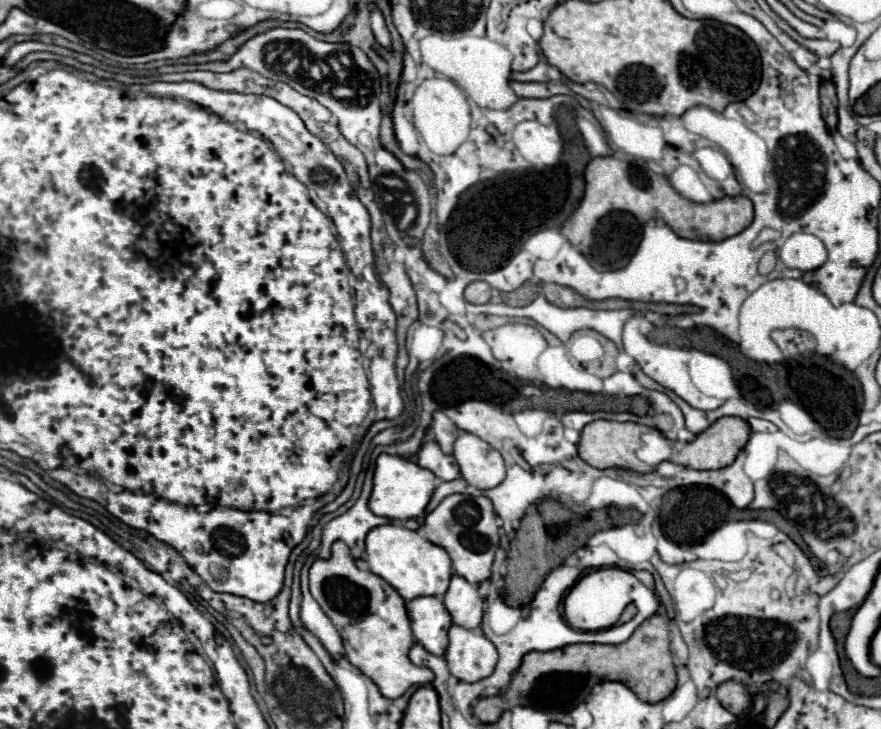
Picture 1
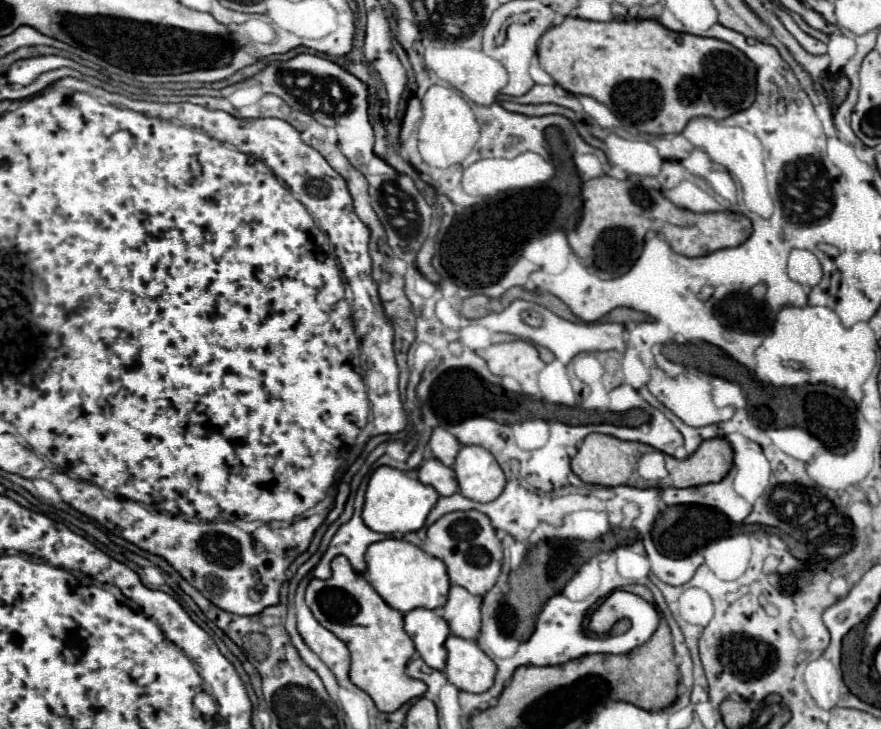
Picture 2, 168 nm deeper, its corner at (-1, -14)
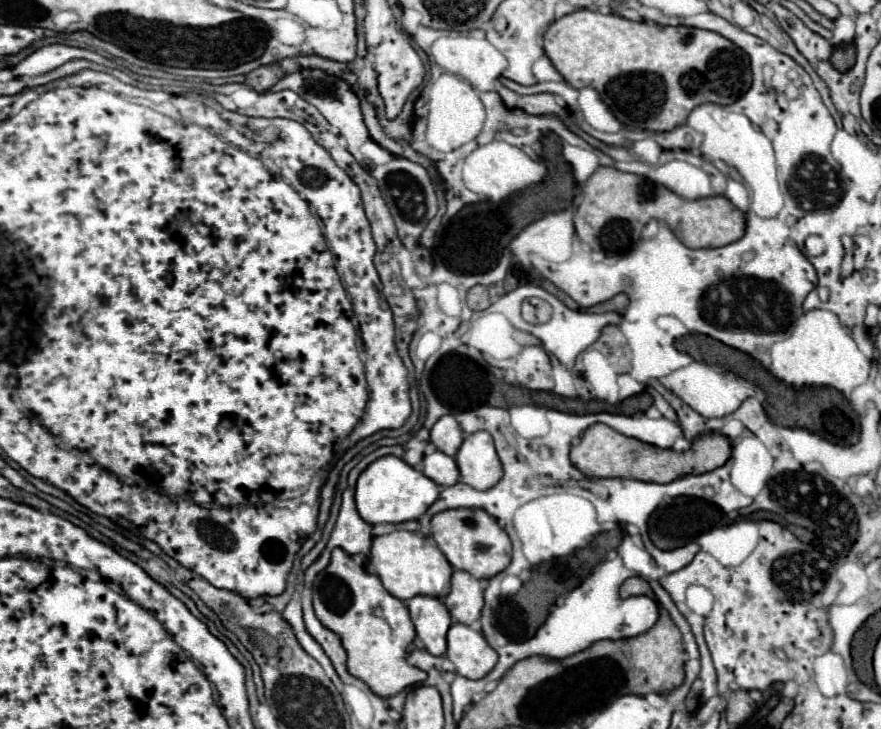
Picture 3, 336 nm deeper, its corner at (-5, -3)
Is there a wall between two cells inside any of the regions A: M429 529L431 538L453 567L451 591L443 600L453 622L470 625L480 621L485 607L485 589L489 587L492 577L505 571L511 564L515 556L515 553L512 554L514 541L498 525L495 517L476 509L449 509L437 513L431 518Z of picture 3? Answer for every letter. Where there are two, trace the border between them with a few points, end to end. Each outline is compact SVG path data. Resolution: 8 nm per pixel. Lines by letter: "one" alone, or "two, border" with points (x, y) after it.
A: two, border (453, 570), (465, 570), (476, 578), (486, 578), (488, 580)

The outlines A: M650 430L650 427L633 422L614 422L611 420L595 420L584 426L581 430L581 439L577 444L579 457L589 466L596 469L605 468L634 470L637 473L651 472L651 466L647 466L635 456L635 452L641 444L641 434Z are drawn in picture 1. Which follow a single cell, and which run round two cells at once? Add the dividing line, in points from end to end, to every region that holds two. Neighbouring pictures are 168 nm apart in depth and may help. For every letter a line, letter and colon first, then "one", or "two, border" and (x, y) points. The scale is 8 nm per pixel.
A: one

